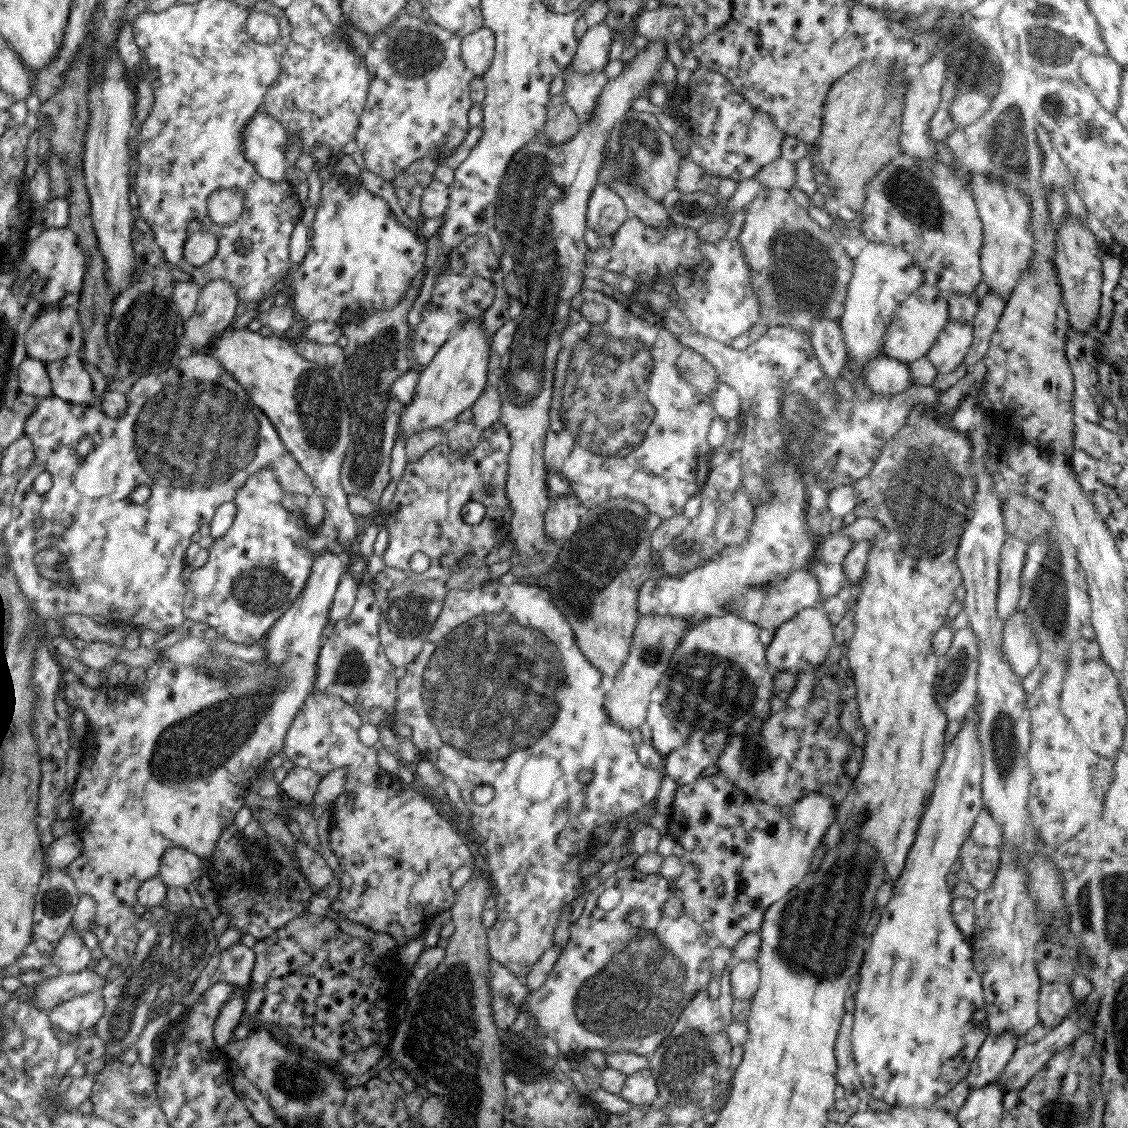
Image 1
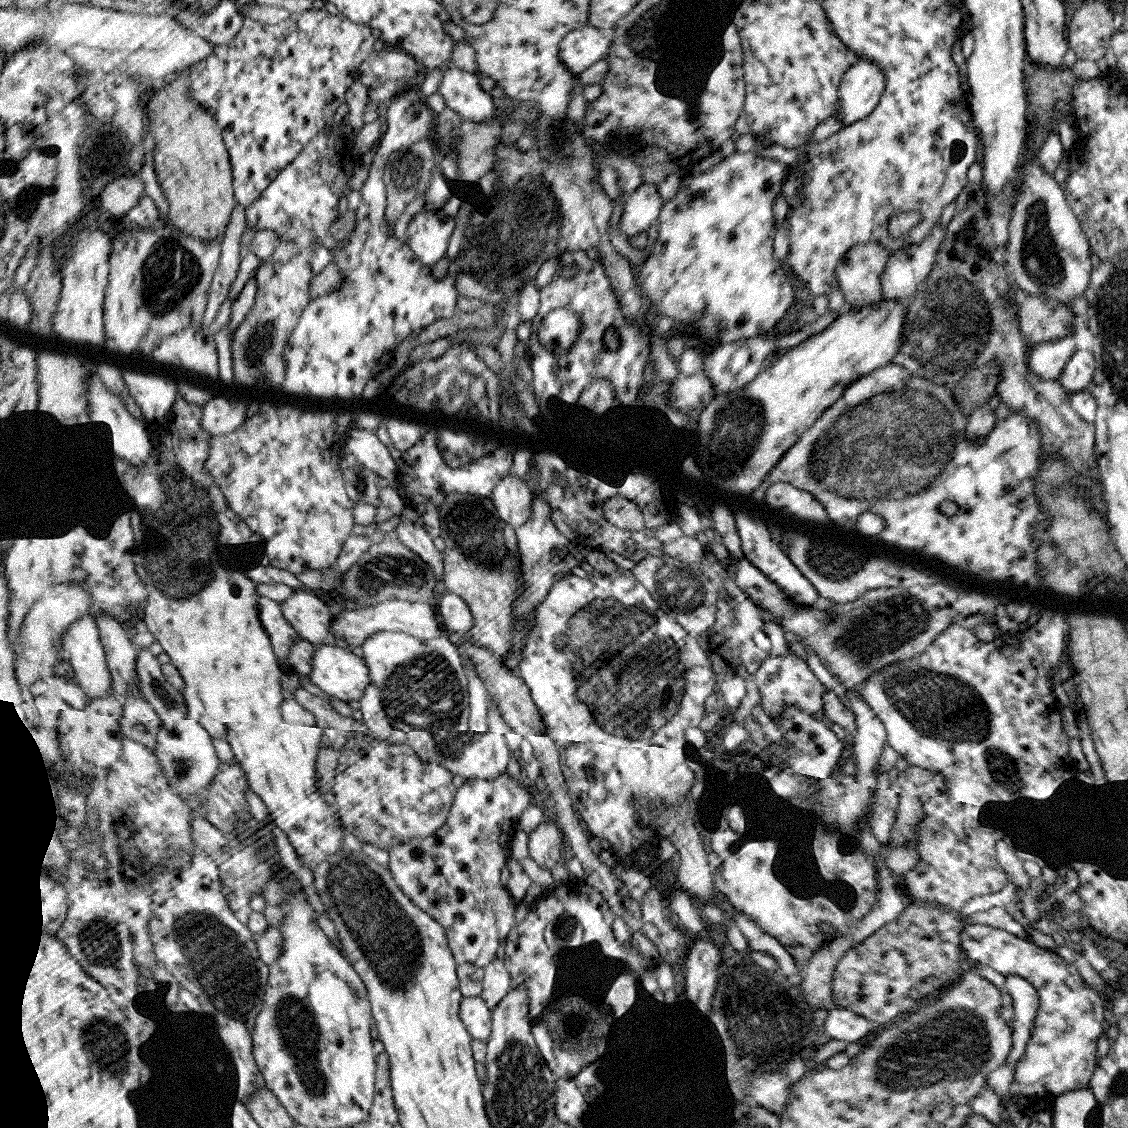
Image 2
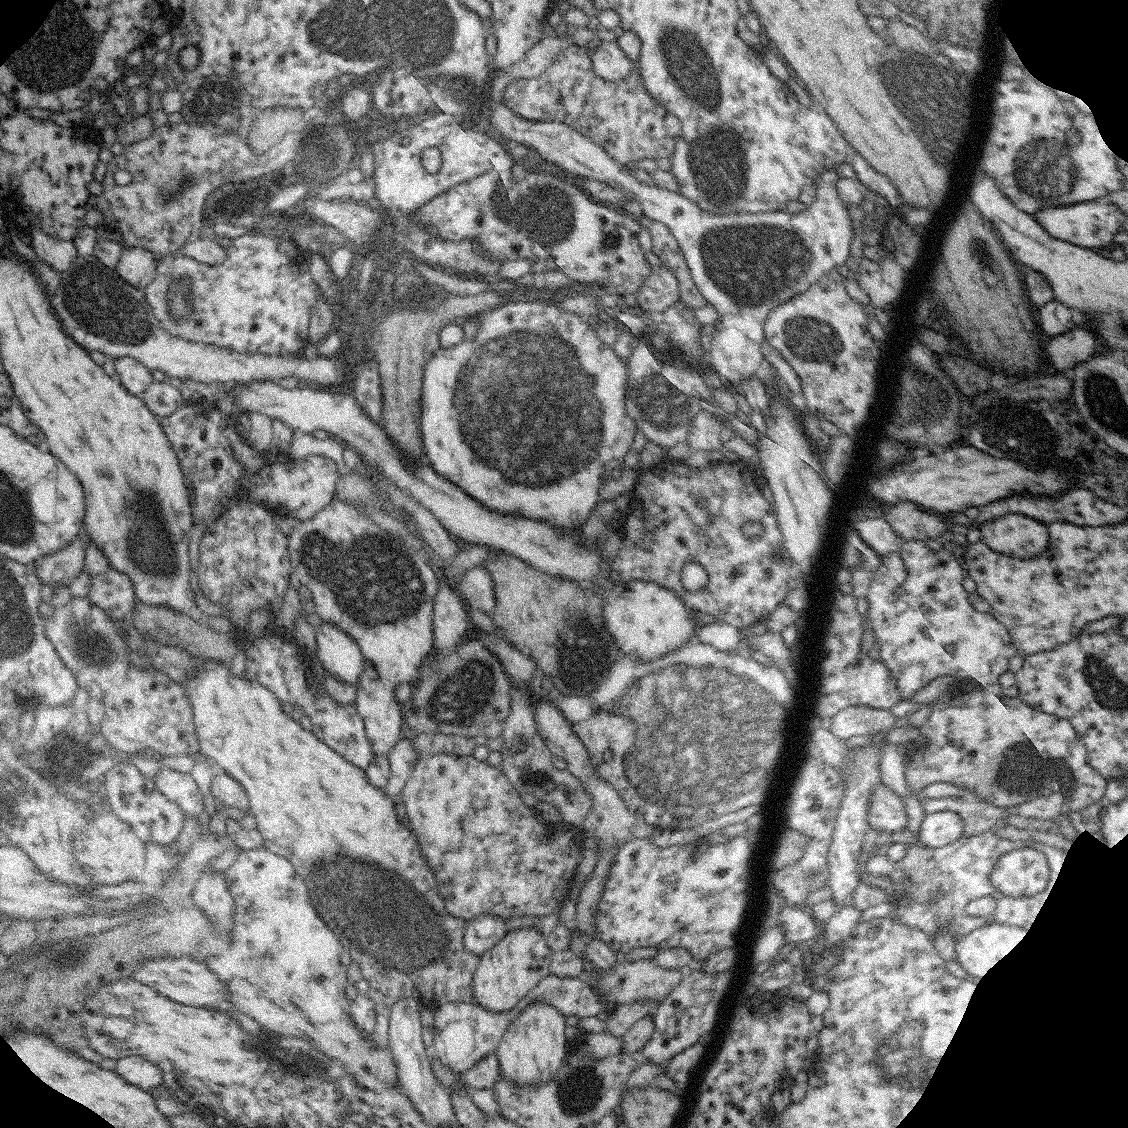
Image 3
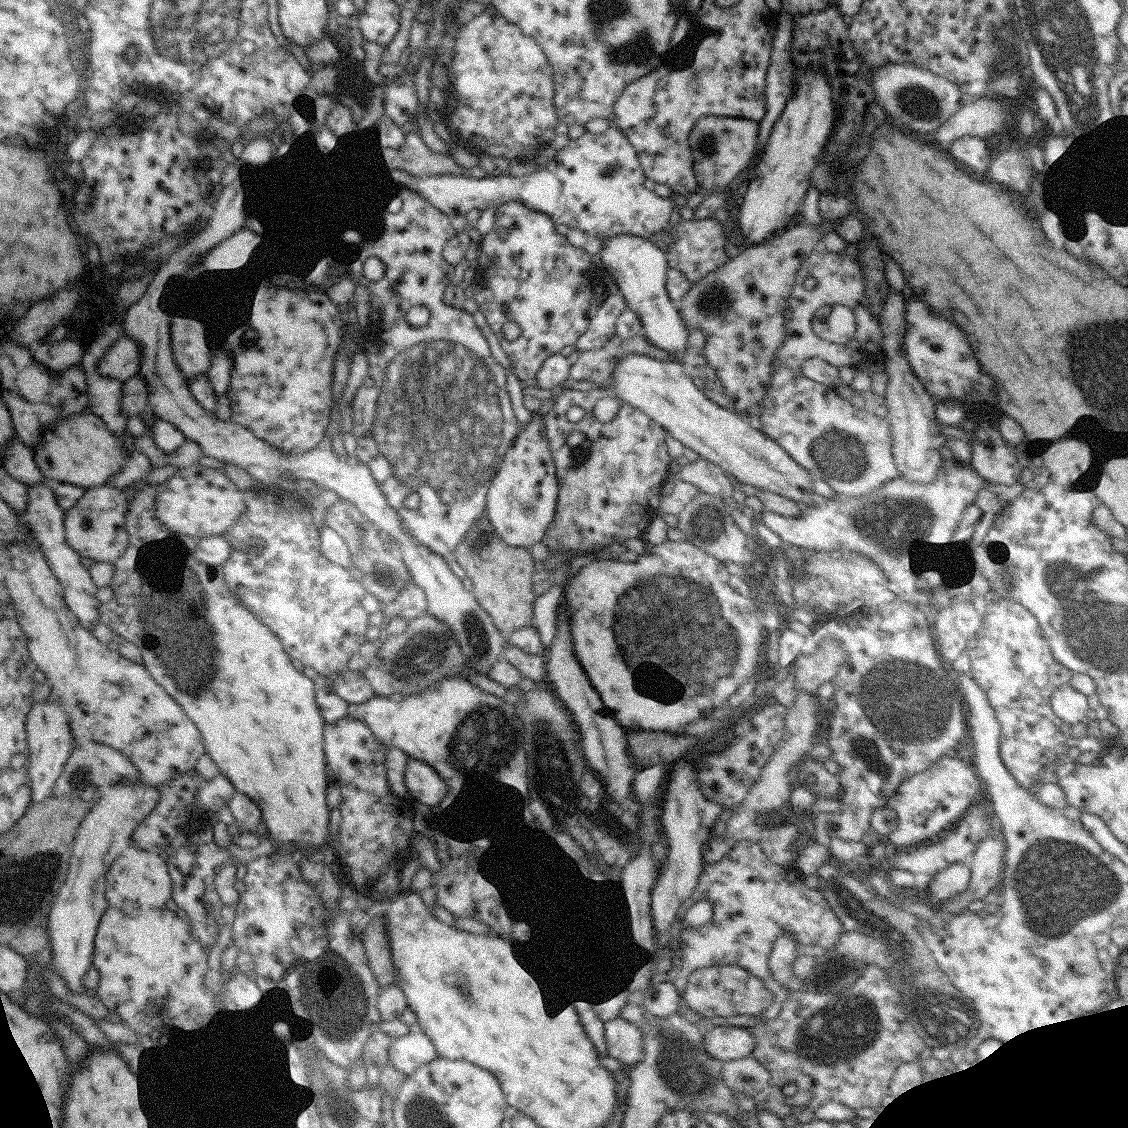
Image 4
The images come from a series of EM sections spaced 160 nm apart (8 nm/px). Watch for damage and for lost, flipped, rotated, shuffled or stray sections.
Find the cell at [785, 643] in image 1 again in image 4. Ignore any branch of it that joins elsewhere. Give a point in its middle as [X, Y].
[427, 786]

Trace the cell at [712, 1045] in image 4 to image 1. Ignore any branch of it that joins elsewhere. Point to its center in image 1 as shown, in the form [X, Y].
[638, 1090]

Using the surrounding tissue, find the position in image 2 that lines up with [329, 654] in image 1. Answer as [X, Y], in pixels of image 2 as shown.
[763, 619]

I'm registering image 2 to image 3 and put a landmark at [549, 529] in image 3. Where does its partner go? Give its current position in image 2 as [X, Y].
[541, 594]

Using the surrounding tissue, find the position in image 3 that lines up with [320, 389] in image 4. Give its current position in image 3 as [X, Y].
[679, 864]

